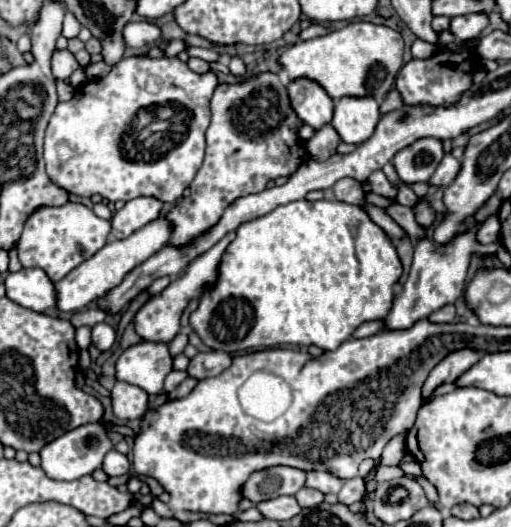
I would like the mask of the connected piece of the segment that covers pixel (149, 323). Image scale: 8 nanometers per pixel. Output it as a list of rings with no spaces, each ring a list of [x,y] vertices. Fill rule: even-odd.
[[[228,232],[228,234],[226,234],[220,242],[216,242],[208,252],[204,252],[204,254],[200,254],[196,260],[192,260],[192,262],[186,266],[186,270],[184,270],[178,278],[174,278],[174,280],[170,282],[170,286],[168,286],[162,294],[150,298],[150,300],[138,310],[138,314],[136,314],[136,318],[134,318],[134,324],[136,324],[136,332],[138,332],[144,340],[148,340],[148,342],[166,342],[166,344],[168,344],[168,342],[178,334],[182,310],[186,308],[186,304],[188,304],[192,298],[198,298],[198,296],[204,292],[204,288],[208,288],[208,286],[216,280],[216,272],[218,272],[220,258],[222,258],[226,246],[234,240],[234,236],[236,236],[234,232]]]

